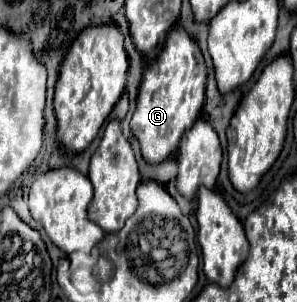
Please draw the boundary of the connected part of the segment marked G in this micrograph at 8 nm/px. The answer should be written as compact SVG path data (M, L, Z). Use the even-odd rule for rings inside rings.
M176 26L170 30L166 44L164 44L162 52L158 54L158 58L154 62L150 62L150 66L144 70L144 78L142 78L138 98L136 98L136 112L130 122L132 134L140 142L140 150L142 150L142 156L146 162L158 164L158 162L170 158L172 154L176 154L182 134L200 116L200 110L204 104L204 90L206 90L206 64L204 64L202 52L200 52L198 44L180 26Z

